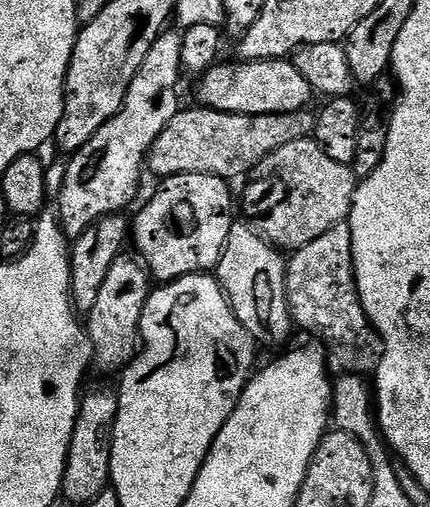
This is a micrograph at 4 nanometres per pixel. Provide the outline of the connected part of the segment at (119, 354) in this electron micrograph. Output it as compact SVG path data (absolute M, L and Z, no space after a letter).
M129 253L118 255L117 260L111 265L111 273L107 273L103 285L99 288L95 309L87 313L87 330L93 343L92 366L106 371L109 375L115 374L114 376L124 372L137 355L141 314L147 305L151 290L151 276L148 270L132 254L130 255Z

